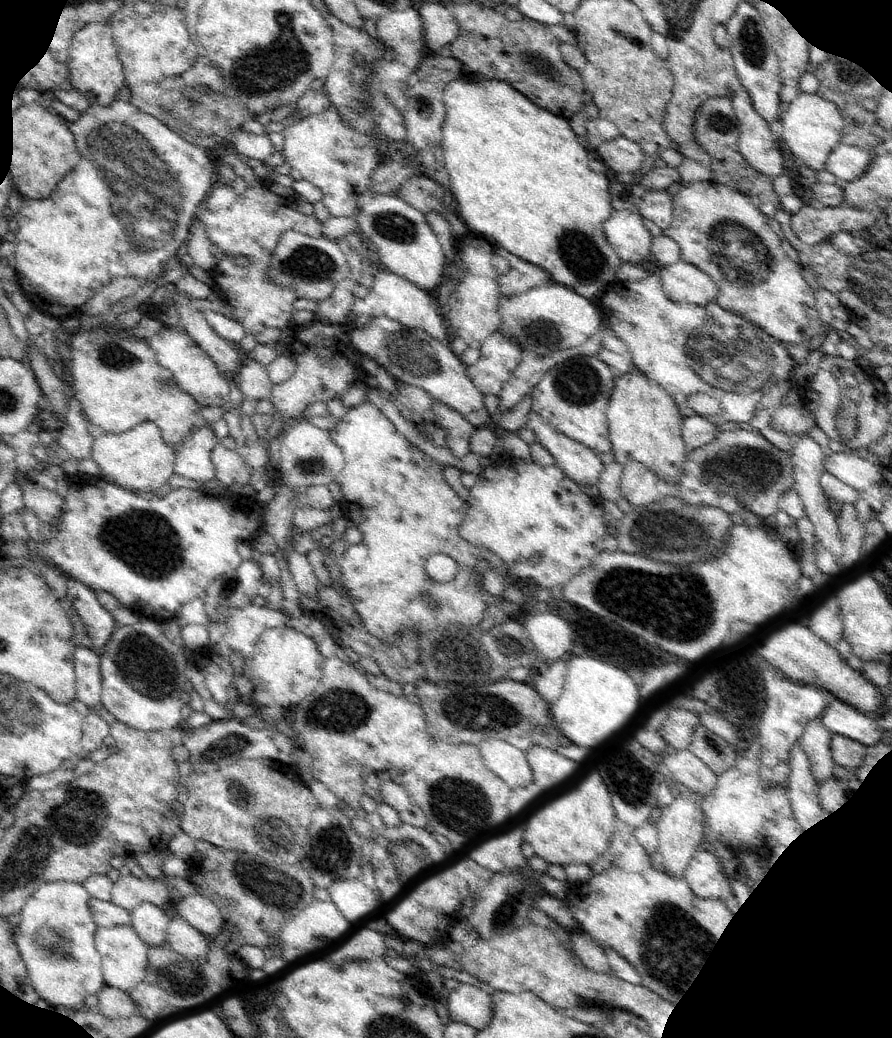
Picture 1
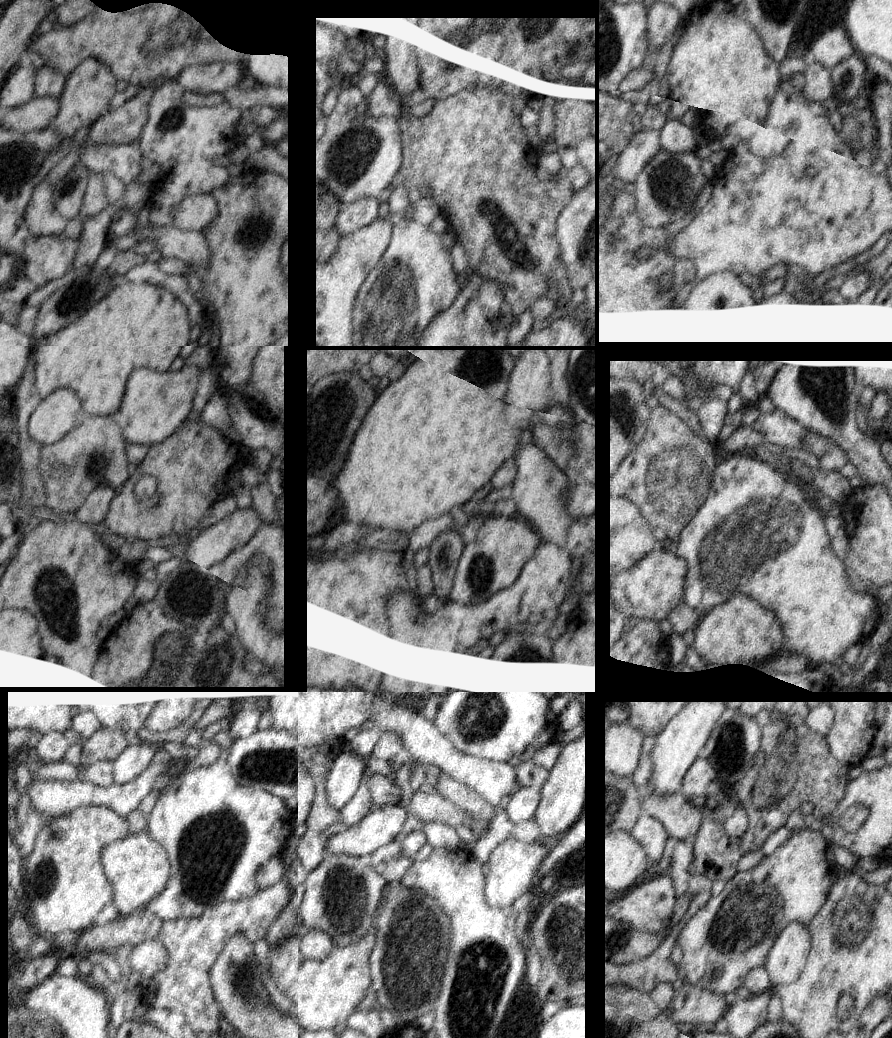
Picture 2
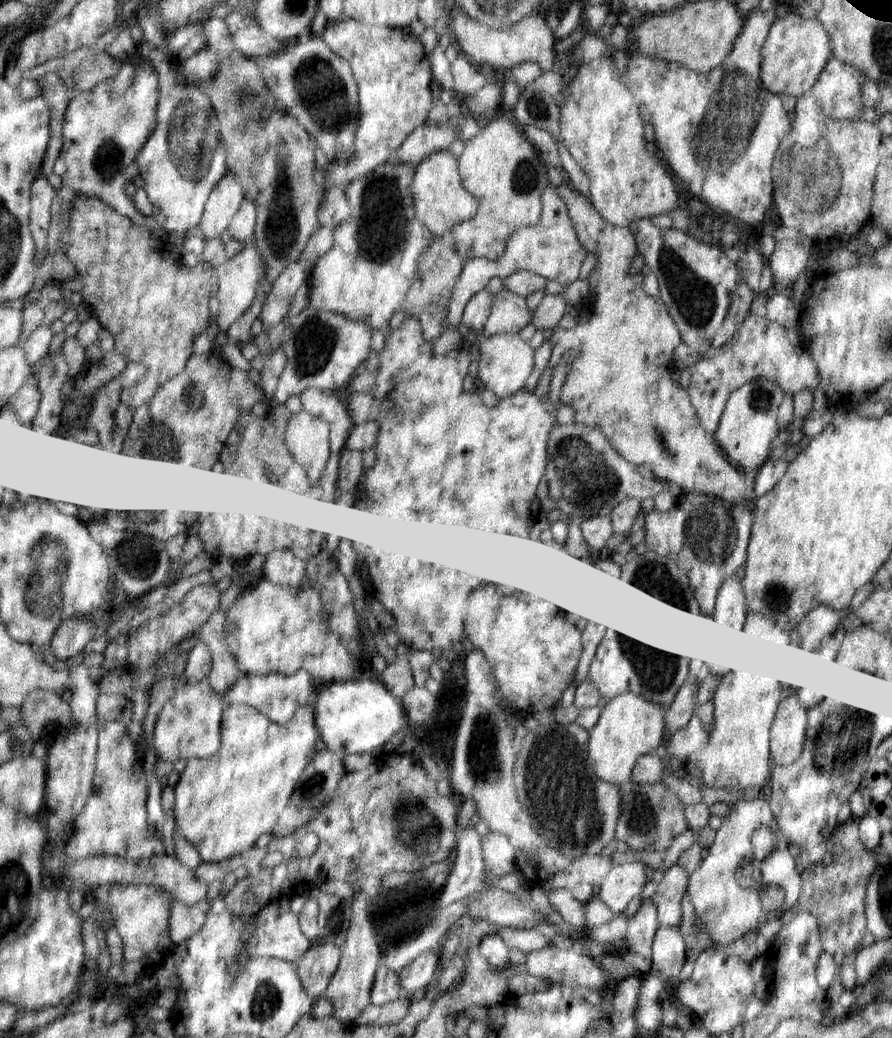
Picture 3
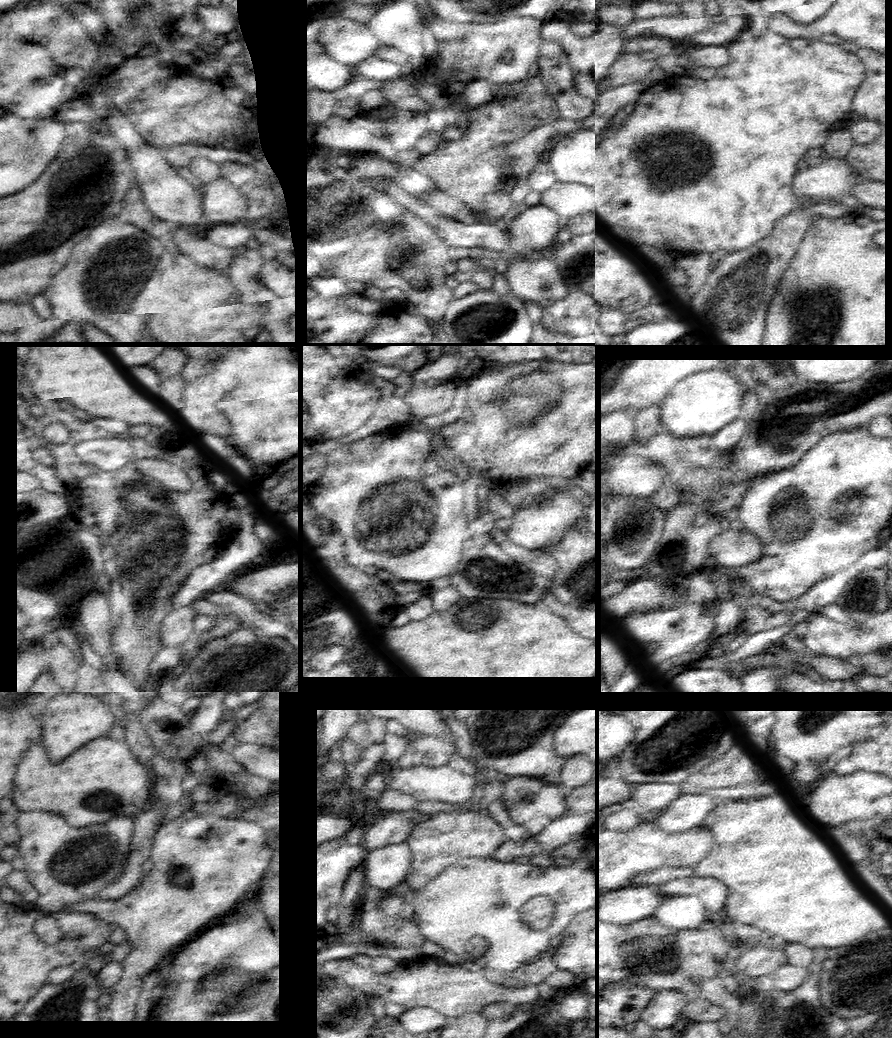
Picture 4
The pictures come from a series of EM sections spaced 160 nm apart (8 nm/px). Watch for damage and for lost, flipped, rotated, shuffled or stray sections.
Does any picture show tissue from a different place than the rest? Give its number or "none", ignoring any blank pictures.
none

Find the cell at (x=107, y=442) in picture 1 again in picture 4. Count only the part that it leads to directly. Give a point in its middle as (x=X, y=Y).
(x=70, y=721)

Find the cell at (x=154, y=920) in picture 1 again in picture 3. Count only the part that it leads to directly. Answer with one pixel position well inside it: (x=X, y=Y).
(x=9, y=370)

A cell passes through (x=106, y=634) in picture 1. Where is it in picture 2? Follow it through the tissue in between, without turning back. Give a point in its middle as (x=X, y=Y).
(x=194, y=943)

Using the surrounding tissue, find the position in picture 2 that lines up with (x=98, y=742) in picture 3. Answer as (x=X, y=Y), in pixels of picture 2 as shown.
(x=250, y=405)

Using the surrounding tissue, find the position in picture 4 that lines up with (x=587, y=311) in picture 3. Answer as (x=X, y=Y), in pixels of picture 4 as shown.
(x=8, y=915)

